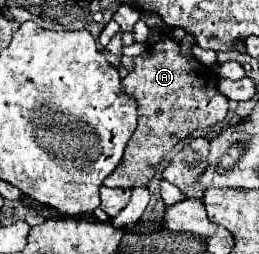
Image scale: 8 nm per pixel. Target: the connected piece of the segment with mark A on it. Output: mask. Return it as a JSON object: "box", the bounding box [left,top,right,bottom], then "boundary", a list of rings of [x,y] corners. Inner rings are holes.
{"box":[104,29,228,187],"boundary":[[[174,29],[172,35],[150,47],[150,57],[136,57],[134,69],[122,79],[122,87],[138,101],[138,127],[132,133],[120,165],[104,179],[106,187],[148,185],[162,157],[196,129],[220,123],[228,113],[228,99],[218,91],[218,75],[190,53],[194,37]]]}

